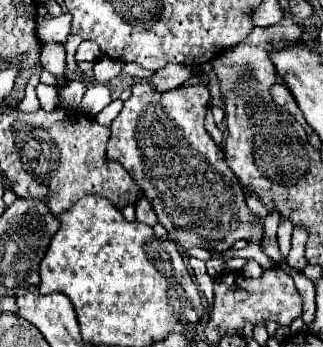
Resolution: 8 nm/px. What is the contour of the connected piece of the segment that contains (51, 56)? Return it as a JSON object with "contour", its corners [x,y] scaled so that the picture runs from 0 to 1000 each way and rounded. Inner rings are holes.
{"contour":[[[164,121],[164,127],[139,127],[133,150],[127,150],[127,190],[158,207],[164,219],[180,222],[176,259],[189,265],[207,231],[198,225],[204,199],[204,150],[195,127]]]}

